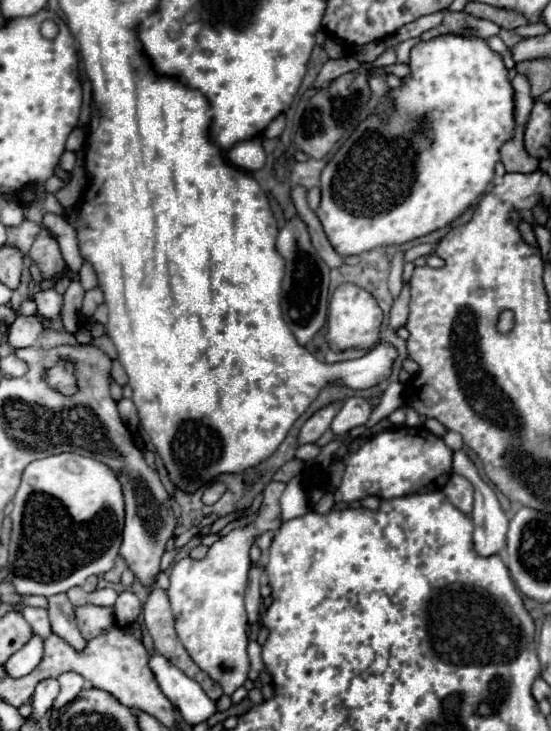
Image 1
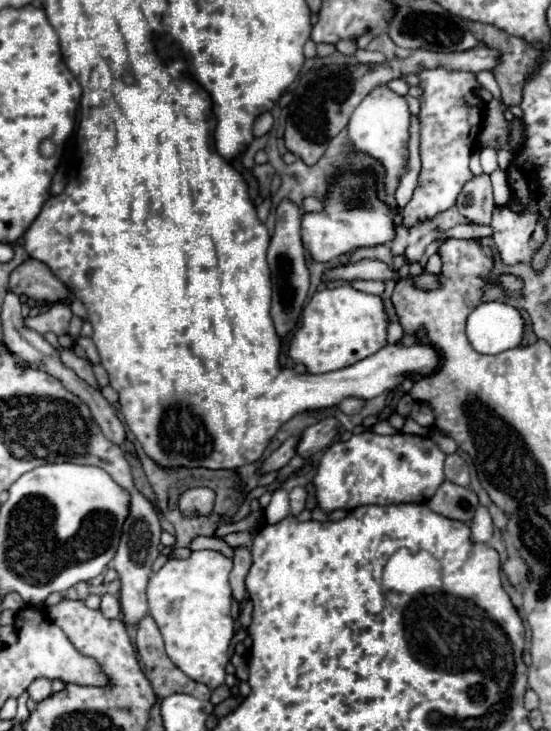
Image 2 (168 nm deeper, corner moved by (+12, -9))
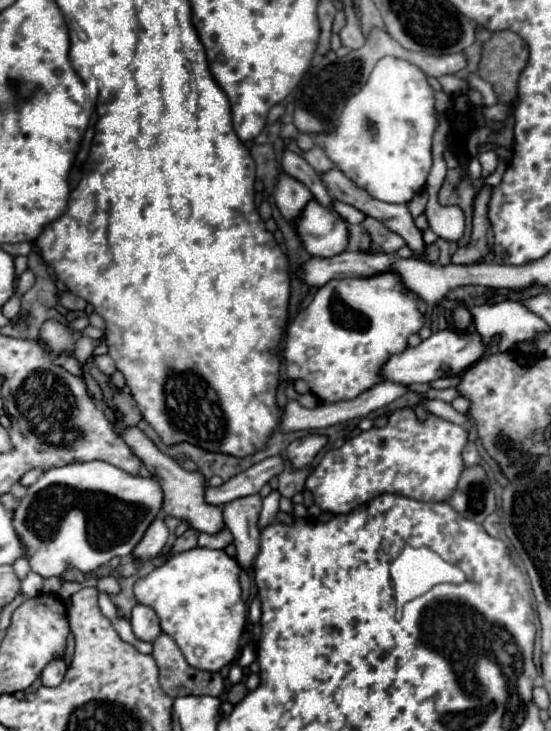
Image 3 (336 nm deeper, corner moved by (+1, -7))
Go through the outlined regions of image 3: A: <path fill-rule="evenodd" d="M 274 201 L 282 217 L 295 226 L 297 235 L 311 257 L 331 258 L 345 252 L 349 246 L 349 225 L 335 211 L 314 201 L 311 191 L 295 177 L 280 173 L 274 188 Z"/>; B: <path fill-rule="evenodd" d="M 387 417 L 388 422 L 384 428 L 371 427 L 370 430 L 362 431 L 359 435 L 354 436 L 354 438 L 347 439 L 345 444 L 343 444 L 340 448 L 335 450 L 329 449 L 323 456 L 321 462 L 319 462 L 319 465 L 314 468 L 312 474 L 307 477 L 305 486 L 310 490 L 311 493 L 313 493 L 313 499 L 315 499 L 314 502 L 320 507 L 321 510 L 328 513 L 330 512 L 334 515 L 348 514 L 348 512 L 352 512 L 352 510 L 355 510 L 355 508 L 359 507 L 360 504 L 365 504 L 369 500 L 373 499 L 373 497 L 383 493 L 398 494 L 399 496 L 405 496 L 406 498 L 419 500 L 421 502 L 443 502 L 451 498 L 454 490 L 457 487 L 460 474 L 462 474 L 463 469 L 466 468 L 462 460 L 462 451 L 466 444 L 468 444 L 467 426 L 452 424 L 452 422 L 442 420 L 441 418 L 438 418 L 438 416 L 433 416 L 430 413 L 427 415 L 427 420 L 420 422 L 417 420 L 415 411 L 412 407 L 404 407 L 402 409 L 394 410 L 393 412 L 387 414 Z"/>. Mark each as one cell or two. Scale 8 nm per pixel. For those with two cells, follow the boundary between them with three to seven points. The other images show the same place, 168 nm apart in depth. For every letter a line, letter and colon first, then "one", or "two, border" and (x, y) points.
A: two, border (313, 201), (310, 200), (306, 204), (295, 221), (295, 225)
B: one

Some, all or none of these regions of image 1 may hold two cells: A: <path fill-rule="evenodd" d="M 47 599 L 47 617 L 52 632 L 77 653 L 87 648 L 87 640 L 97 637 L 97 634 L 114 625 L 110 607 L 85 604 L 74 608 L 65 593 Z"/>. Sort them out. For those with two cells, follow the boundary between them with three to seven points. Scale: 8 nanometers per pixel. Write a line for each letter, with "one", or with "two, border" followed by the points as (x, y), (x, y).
A: two, border (75, 608), (76, 624), (86, 640)

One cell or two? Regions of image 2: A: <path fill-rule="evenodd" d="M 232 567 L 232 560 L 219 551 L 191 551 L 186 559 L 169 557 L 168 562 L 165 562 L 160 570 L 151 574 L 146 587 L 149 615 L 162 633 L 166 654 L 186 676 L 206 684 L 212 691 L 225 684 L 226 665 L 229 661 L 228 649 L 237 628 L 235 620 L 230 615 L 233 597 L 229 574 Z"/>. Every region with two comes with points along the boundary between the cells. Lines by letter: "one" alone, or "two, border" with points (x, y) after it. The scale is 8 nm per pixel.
A: one

